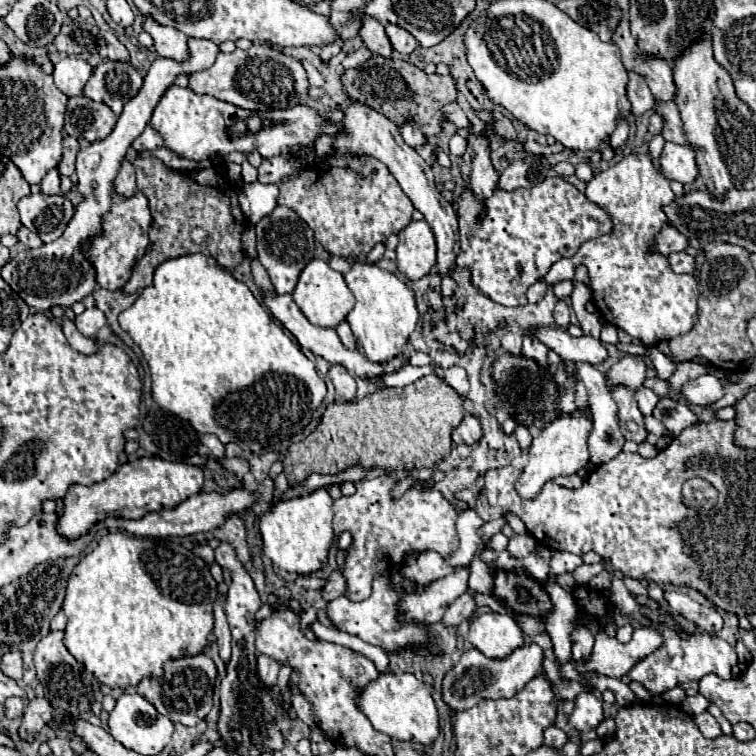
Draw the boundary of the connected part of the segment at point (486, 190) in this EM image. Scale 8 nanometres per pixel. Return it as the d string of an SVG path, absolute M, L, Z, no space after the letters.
M473 136L469 138L467 152L463 154L463 178L469 188L481 198L491 196L497 184L497 172L489 158L489 140L487 136Z

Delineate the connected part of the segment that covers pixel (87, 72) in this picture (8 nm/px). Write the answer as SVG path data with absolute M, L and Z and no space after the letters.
M63 58L55 64L53 70L53 80L55 86L69 98L81 96L81 90L89 76L93 74L93 68L81 60L81 58Z

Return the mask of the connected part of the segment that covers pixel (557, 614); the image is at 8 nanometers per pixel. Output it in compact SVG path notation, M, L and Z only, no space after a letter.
M553 578L547 580L545 584L545 590L549 592L551 600L553 600L553 610L551 614L547 614L543 620L545 620L545 628L551 636L551 642L553 642L553 652L555 652L555 658L559 664L565 664L565 662L571 662L571 630L575 628L573 626L573 620L577 618L577 606L573 602L573 596L571 592L565 592Z

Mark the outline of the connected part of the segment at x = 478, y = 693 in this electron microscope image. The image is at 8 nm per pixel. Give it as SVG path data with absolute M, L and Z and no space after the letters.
M525 644L521 648L517 648L513 654L509 654L507 658L501 660L491 660L485 658L477 648L467 650L461 660L445 674L443 684L441 684L441 696L443 702L455 710L467 710L471 706L475 706L479 700L483 698L491 698L491 700L501 700L501 698L511 698L515 692L519 692L531 678L537 676L539 668L541 668L541 660L543 660L543 650L537 644Z

